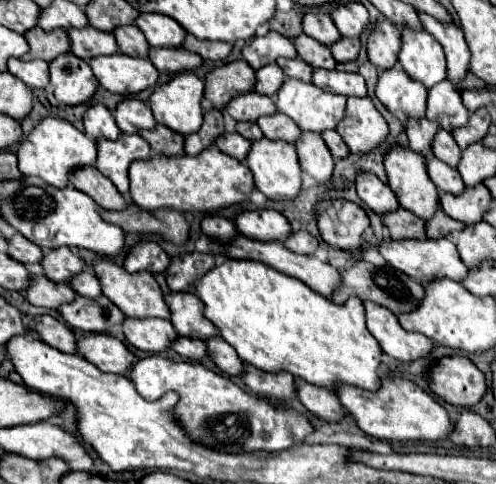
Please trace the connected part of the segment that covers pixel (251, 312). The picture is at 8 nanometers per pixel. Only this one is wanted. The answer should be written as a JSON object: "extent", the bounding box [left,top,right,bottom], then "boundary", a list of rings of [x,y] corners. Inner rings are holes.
{"extent":[193,259,383,391],"boundary":[[[225,259],[195,281],[193,293],[203,303],[203,315],[219,329],[219,335],[237,351],[237,355],[261,371],[287,371],[313,385],[335,389],[337,383],[355,385],[367,391],[379,389],[381,377],[377,373],[383,351],[375,337],[365,327],[365,311],[359,299],[347,299],[343,305],[325,299],[309,289],[303,281],[275,271],[261,261]]]}

